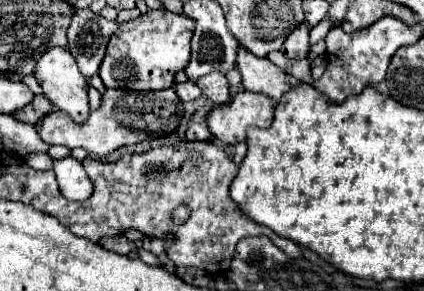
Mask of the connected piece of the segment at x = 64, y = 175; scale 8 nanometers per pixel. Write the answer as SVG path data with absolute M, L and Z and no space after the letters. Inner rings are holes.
M72 156L64 160L54 160L54 174L64 198L72 202L84 202L92 196L92 182L86 176L80 160Z

